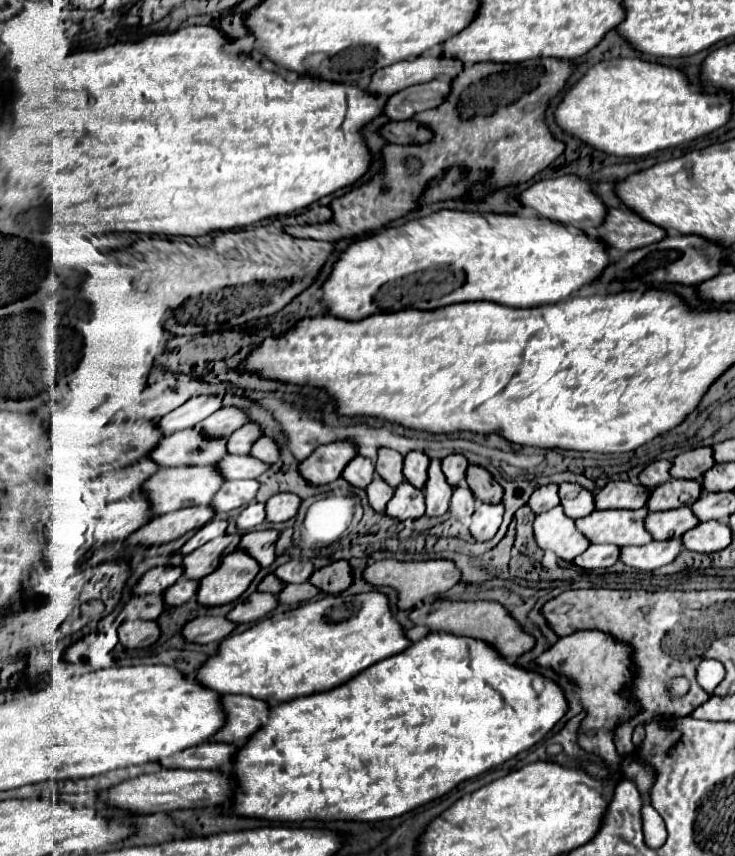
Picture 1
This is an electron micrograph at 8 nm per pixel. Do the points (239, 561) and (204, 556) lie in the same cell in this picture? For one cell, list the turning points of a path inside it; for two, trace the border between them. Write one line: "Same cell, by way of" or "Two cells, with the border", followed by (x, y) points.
Two cells, with the border (200, 580), (207, 578), (207, 575), (215, 571), (220, 565), (220, 560), (225, 555), (235, 552), (240, 548)

